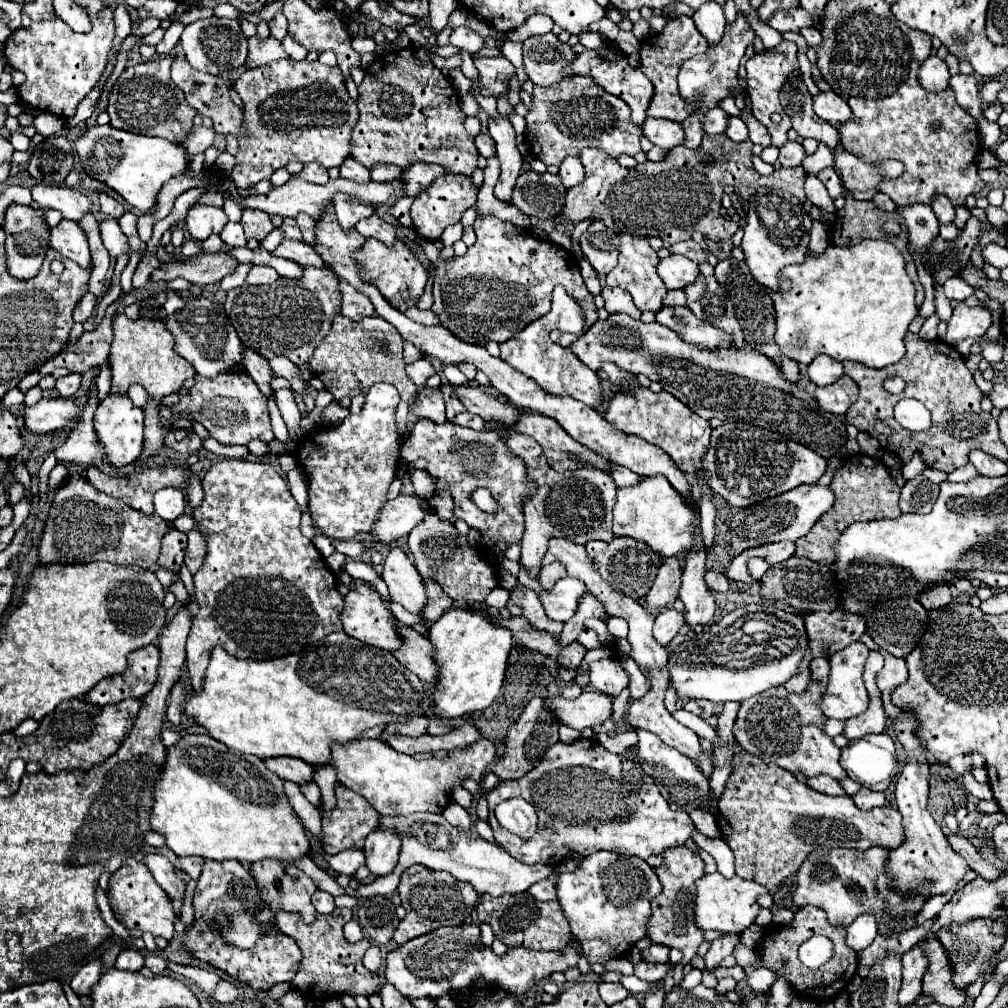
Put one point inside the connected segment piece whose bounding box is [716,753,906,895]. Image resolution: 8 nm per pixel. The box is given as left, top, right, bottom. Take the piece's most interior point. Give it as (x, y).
(771, 821)

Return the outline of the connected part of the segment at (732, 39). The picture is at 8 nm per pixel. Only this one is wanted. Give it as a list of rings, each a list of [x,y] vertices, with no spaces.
[[[738,11],[738,17],[734,23],[726,23],[726,33],[722,37],[720,43],[716,45],[710,45],[706,53],[702,55],[696,55],[688,61],[682,63],[680,67],[680,73],[678,73],[678,85],[680,85],[680,95],[684,99],[684,103],[688,105],[696,105],[696,111],[690,113],[684,121],[682,121],[682,127],[686,131],[686,141],[684,145],[688,147],[698,147],[700,141],[702,141],[702,135],[704,135],[704,129],[702,129],[702,119],[706,115],[706,111],[714,109],[720,105],[722,99],[726,97],[734,97],[734,91],[738,89],[738,63],[740,63],[740,57],[746,53],[748,45],[754,41],[756,33],[754,29],[750,27],[750,21],[748,17]]]

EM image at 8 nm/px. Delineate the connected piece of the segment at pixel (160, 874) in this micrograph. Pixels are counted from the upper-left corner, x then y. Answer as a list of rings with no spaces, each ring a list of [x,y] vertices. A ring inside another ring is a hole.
[[[148,855],[144,859],[148,863],[148,869],[152,871],[156,883],[172,897],[172,899],[184,899],[186,895],[186,883],[176,875],[170,861],[162,855]]]

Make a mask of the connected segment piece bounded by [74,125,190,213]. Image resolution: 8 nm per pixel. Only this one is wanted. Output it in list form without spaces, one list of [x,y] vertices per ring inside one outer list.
[[[94,125],[76,143],[76,155],[82,161],[82,169],[118,191],[140,213],[156,211],[158,195],[166,181],[190,171],[190,159],[182,145],[170,143],[162,137],[146,137],[130,131],[114,129],[112,125]]]

